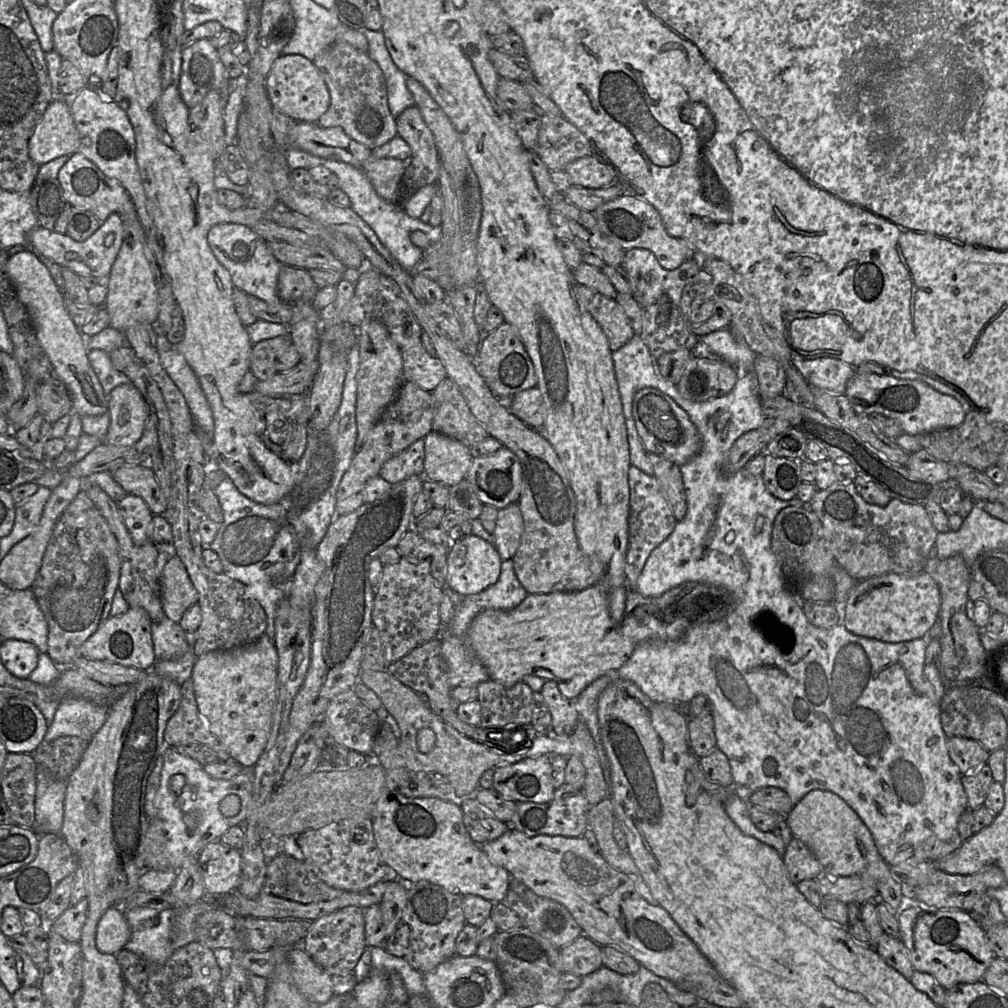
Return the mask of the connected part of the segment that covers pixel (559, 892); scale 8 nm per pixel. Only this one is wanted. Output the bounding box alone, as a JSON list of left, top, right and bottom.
[479,829,716,982]

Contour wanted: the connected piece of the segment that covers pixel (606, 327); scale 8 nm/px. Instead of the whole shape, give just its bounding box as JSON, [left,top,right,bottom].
[578,284,634,352]

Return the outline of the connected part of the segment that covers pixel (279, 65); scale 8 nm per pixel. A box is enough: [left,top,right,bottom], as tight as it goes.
[266,55,330,122]

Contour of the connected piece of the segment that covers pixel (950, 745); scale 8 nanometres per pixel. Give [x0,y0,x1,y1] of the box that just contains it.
[947,737,990,775]

